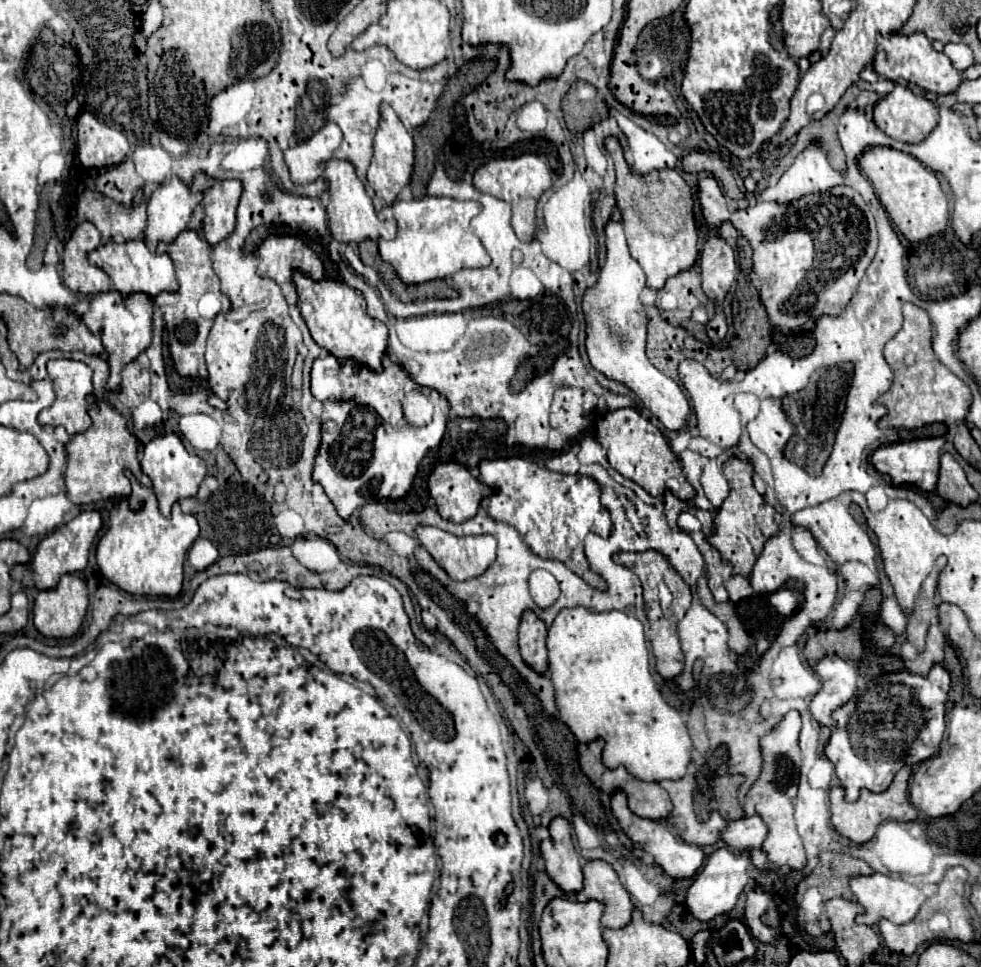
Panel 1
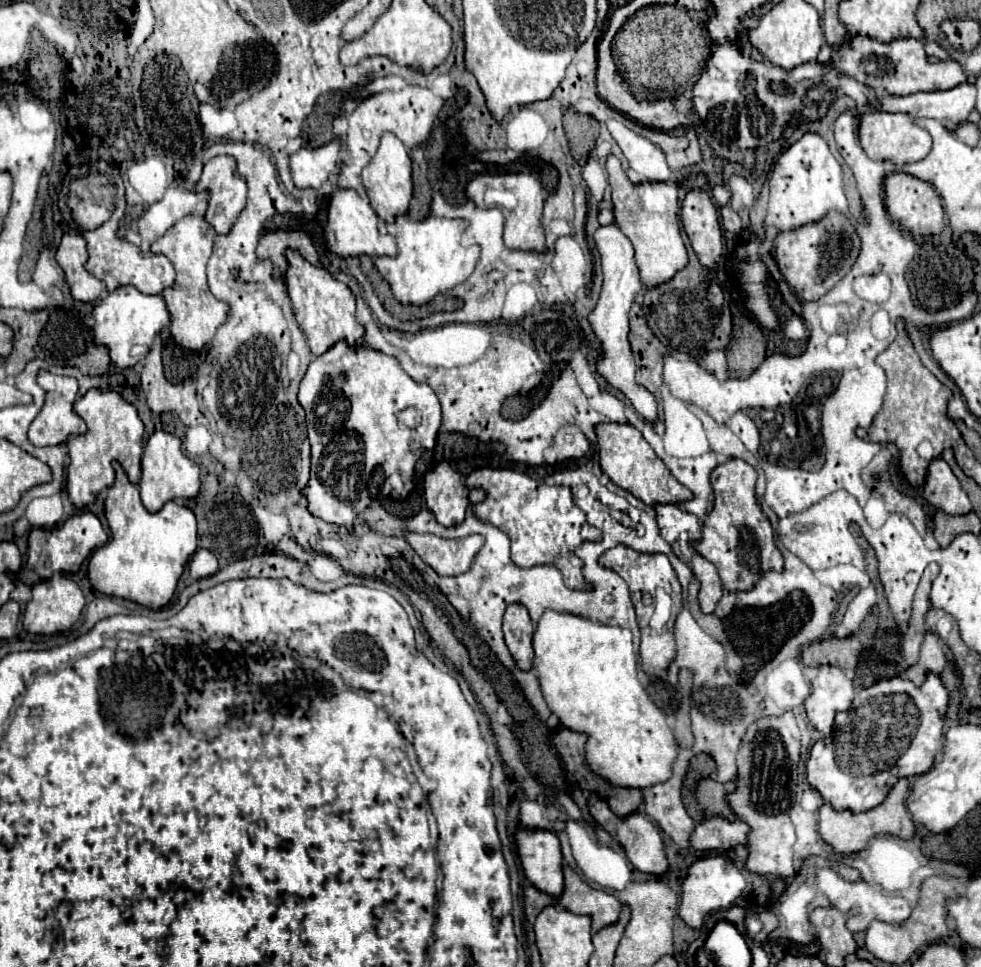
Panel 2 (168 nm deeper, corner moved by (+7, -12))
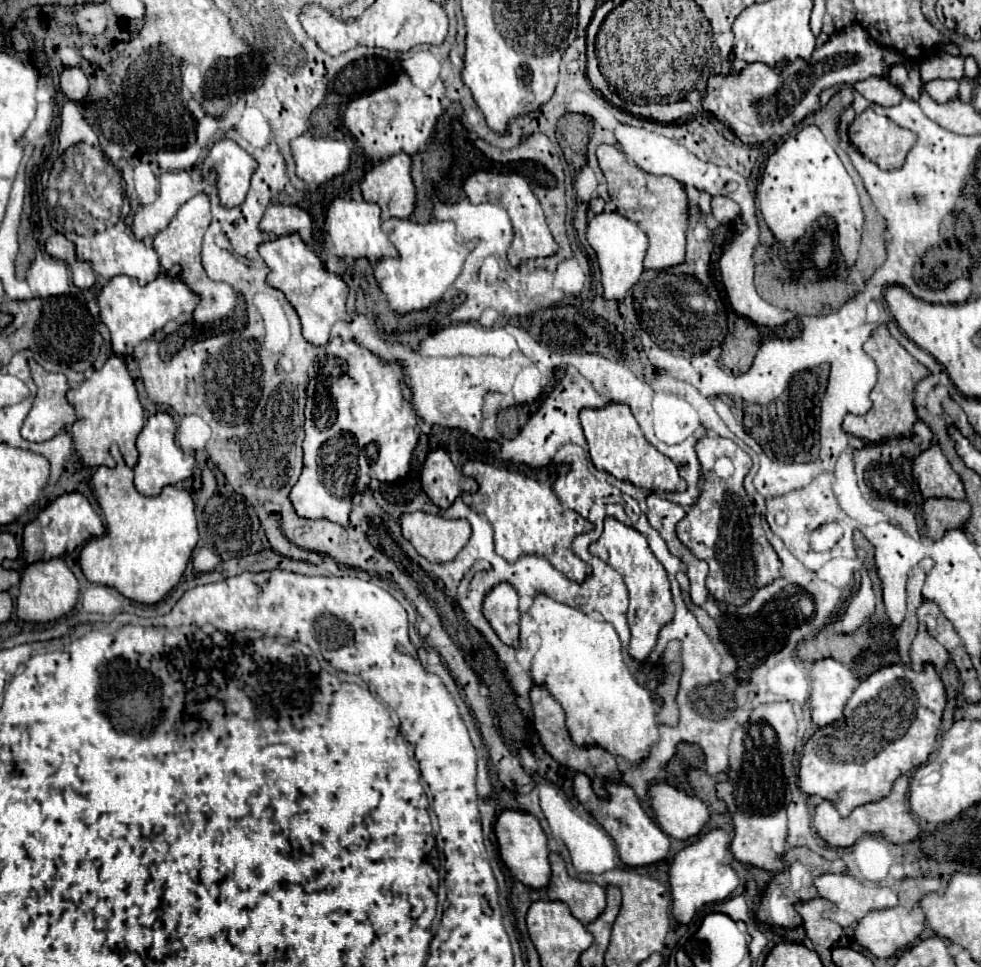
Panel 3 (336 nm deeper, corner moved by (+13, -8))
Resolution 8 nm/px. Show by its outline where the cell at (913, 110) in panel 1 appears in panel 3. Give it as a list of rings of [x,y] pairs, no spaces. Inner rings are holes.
[[[865,109],[849,127],[851,143],[881,169],[897,169],[905,163],[917,135],[899,127],[885,115]]]

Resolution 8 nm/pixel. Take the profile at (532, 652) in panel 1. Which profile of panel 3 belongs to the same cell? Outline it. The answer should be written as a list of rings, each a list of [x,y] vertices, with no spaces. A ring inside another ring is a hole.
[[[501,583],[491,589],[483,603],[483,613],[499,639],[505,645],[519,647],[519,609],[517,591],[509,583]]]

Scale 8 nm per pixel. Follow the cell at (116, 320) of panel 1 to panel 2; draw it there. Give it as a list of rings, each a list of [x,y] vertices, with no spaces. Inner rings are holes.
[[[131,285],[117,287],[113,293],[109,293],[101,303],[93,309],[95,317],[95,343],[103,343],[109,347],[111,361],[117,367],[133,367],[141,357],[135,353],[137,347],[149,351],[155,335],[171,325],[171,315],[165,305],[165,299],[161,293],[157,295],[143,295]]]

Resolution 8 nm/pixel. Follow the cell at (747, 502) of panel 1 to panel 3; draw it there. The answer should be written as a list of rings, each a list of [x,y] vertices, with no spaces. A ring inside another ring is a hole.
[[[703,437],[695,445],[695,451],[705,477],[705,491],[699,495],[685,519],[677,523],[677,537],[695,557],[709,563],[707,589],[711,597],[731,605],[743,605],[759,587],[777,579],[781,571],[781,561],[767,541],[761,517],[755,513],[755,505],[743,486],[752,459],[733,441],[723,437]]]

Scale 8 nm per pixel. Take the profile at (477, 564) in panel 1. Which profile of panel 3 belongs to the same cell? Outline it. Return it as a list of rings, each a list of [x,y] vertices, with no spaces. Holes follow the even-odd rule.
[[[407,513],[401,515],[401,531],[403,537],[411,541],[415,551],[429,559],[431,563],[449,563],[457,557],[457,553],[465,547],[471,537],[471,525],[465,519],[443,519],[429,513]]]

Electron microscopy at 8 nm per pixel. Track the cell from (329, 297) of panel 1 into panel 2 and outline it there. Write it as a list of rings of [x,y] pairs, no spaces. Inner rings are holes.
[[[287,249],[287,263],[289,263],[285,271],[287,295],[291,299],[295,319],[303,329],[313,355],[325,353],[341,337],[353,347],[357,339],[363,337],[365,331],[355,321],[355,295],[351,293],[351,289],[341,281],[337,281],[327,269],[307,263],[307,259],[303,259],[303,255],[295,249]]]

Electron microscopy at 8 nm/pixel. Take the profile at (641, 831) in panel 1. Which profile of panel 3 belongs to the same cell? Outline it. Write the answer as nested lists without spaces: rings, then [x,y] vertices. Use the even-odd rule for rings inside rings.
[[[579,773],[575,777],[575,795],[579,797],[579,801],[583,803],[583,807],[597,819],[597,823],[603,825],[603,829],[613,837],[619,857],[625,865],[629,867],[643,867],[643,865],[651,865],[657,863],[661,859],[667,857],[669,853],[669,837],[659,829],[659,825],[647,817],[647,813],[643,811],[639,799],[635,797],[631,787],[623,787],[609,783],[607,791],[609,791],[609,799],[599,799],[593,789],[591,789],[591,781],[587,775]]]

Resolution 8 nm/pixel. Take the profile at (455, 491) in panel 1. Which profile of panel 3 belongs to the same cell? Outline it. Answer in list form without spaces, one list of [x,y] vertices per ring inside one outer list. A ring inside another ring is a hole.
[[[437,449],[431,451],[421,469],[421,485],[427,497],[441,509],[449,509],[453,501],[459,497],[459,481],[461,473],[451,463],[447,451]]]

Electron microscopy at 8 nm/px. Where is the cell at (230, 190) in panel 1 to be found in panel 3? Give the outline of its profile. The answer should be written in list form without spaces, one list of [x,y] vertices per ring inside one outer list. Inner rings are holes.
[[[221,139],[211,147],[203,163],[203,173],[209,175],[215,171],[221,205],[237,207],[245,201],[255,167],[257,161],[245,149],[241,149],[235,141]]]

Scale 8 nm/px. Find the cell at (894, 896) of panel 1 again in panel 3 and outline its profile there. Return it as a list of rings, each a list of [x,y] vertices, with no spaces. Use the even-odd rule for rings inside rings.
[[[825,873],[815,877],[815,887],[823,899],[835,903],[831,919],[841,927],[851,927],[861,921],[869,911],[897,907],[897,893],[889,887],[869,887],[855,877],[841,873]]]

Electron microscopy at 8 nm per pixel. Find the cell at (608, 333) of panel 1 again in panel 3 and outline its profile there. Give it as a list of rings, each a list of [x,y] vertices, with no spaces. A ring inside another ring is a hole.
[[[617,211],[613,213],[599,213],[589,221],[587,227],[587,241],[597,253],[597,261],[601,267],[601,285],[603,285],[603,299],[607,301],[623,301],[627,291],[637,283],[639,275],[643,273],[643,257],[647,251],[647,237],[639,229],[635,221],[621,217]]]

